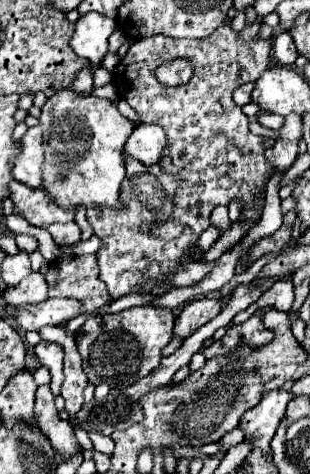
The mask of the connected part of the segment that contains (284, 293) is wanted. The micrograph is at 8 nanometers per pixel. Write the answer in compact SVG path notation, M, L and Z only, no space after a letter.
M292 277L290 279L280 279L266 293L262 293L262 297L258 297L257 301L238 313L232 322L235 325L243 323L254 315L258 309L264 309L264 307L274 307L274 309L280 309L280 311L288 313L290 307L292 307L292 301L294 301Z

